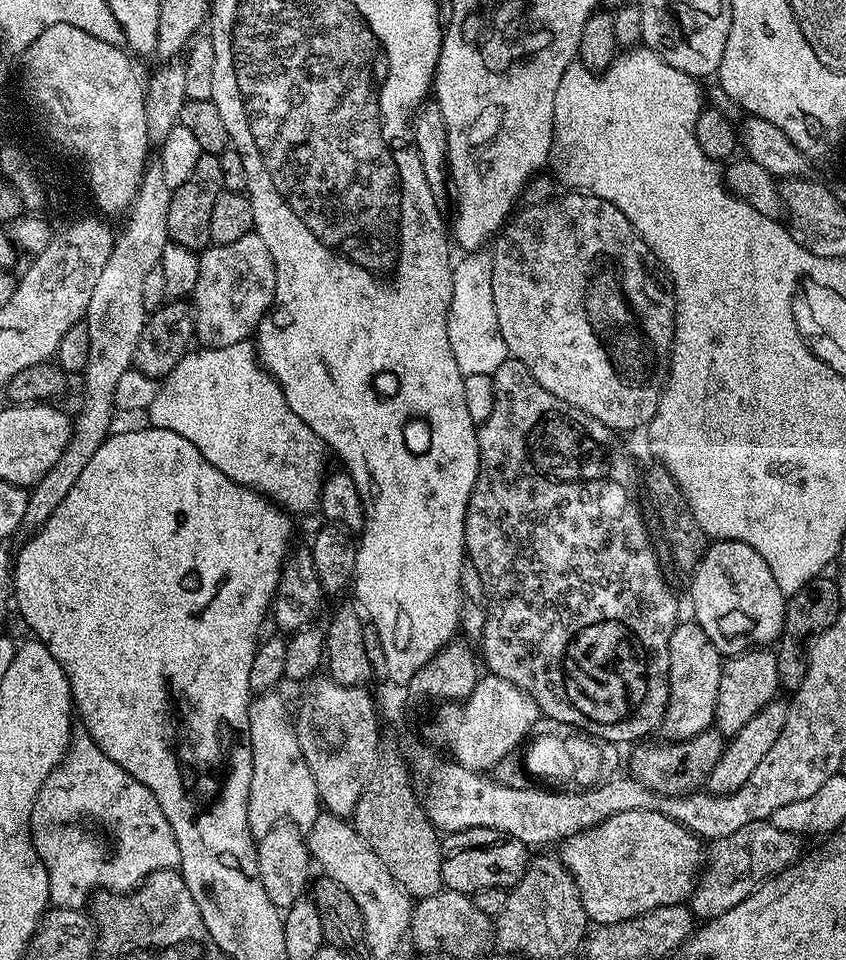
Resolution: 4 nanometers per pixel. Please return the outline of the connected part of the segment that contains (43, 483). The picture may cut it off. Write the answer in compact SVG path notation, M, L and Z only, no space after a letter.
M156 150L151 151L145 159L143 178L140 179L140 184L136 188L136 197L132 200L125 217L127 220L124 228L117 233L113 241L110 258L107 259L105 269L102 270L97 285L94 286L94 291L90 296L90 306L87 307L84 323L90 333L90 358L87 359L82 373L85 386L82 390L82 411L79 412L78 418L73 419L71 440L64 448L62 457L29 491L26 511L21 523L21 529L25 533L34 532L49 520L50 514L62 504L62 499L69 494L71 487L77 482L79 475L93 458L95 451L111 433L112 412L114 413L116 408L113 402L114 390L117 388L118 380L122 378L122 374L133 365L132 358L138 335L140 335L142 326L148 317L148 309L142 302L143 283L150 270L159 267L162 250L170 242L168 224L171 197L172 188L165 181L160 153Z

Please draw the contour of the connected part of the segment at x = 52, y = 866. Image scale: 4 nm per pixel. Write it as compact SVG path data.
M86 734L73 735L64 761L42 782L30 814L30 834L34 850L50 878L50 901L58 908L83 909L97 890L127 894L139 888L150 874L180 867L174 830L166 822L158 798L138 778L126 774Z

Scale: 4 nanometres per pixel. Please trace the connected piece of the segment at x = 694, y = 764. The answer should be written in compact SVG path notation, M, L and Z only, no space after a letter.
M709 730L685 740L668 740L664 744L648 743L652 742L637 743L631 749L632 757L629 760L627 757L626 768L632 779L643 788L651 788L661 794L687 794L697 791L707 781L710 770L714 770L714 762L722 758L726 740L719 732Z

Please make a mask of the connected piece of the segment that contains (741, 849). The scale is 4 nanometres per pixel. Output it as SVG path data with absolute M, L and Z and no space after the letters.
M771 819L750 822L726 838L711 841L706 852L706 867L701 871L690 900L693 917L707 922L734 910L751 892L755 892L765 880L772 879L777 872L786 871L801 859L801 837L794 832L783 832L772 824Z

